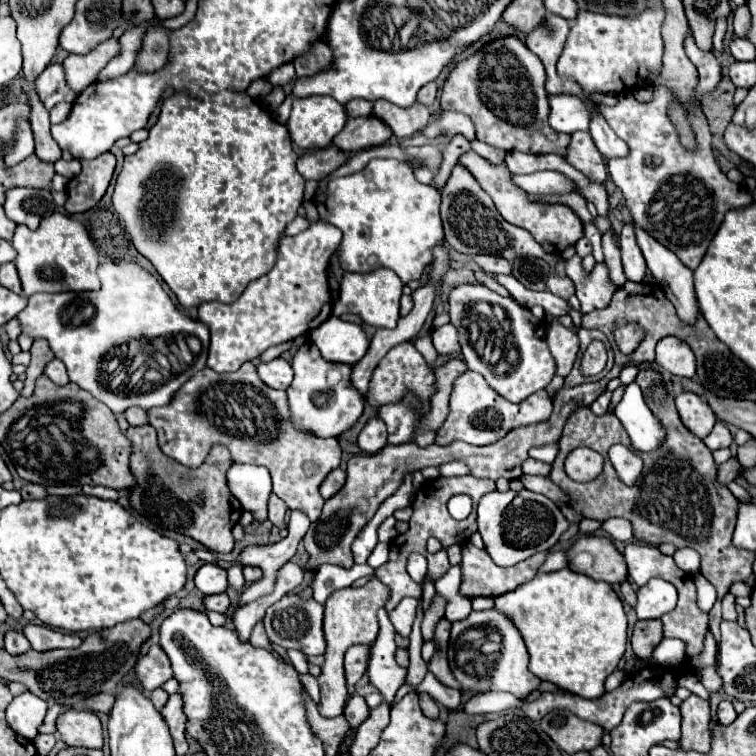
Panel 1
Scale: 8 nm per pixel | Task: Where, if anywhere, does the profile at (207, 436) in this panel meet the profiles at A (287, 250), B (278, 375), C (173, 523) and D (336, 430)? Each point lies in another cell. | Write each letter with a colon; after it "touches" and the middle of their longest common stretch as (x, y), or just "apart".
A: touches (231, 371)
B: touches (264, 382)
C: touches (183, 463)
D: touches (302, 431)

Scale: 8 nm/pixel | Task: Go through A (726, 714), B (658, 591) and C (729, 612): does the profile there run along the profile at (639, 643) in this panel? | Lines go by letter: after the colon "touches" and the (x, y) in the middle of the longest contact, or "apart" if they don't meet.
A: apart
B: touches (650, 618)
C: apart

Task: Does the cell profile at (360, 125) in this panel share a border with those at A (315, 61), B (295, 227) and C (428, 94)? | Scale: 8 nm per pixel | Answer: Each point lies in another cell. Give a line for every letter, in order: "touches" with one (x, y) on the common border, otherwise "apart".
A: apart
B: apart
C: apart

